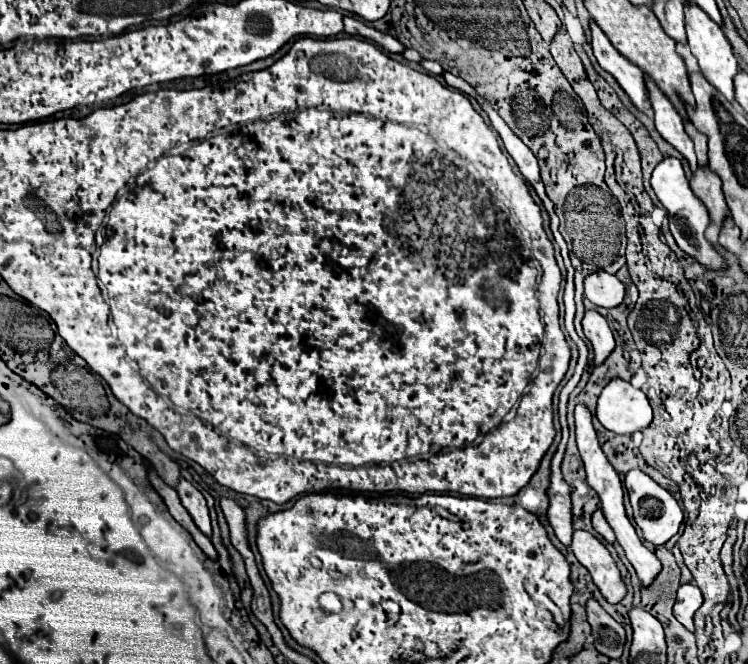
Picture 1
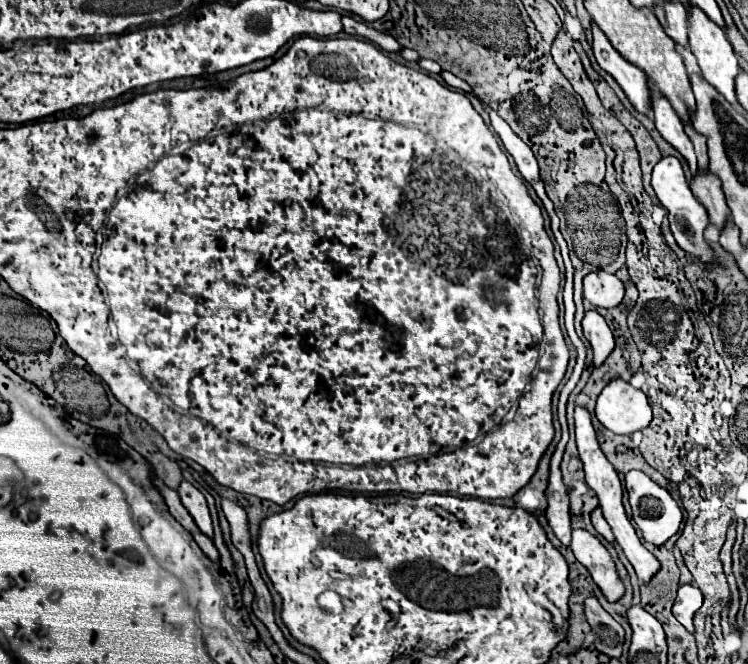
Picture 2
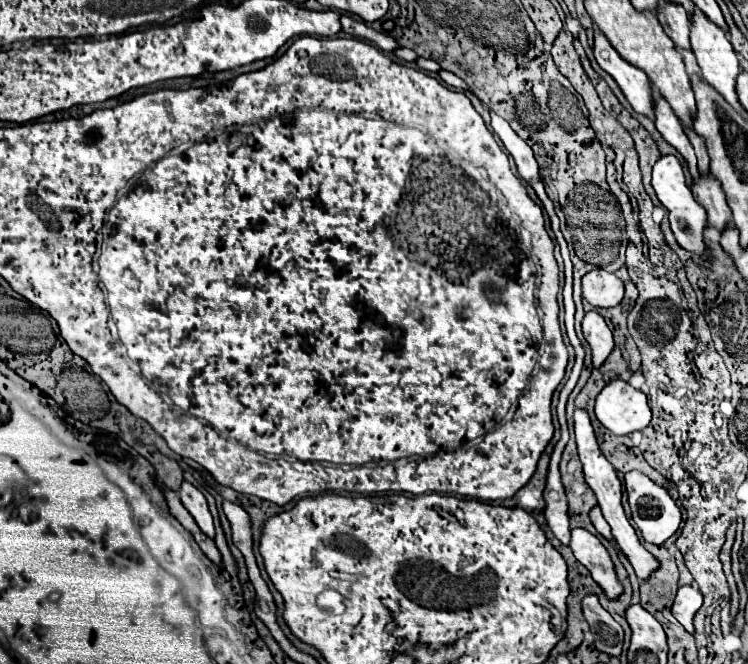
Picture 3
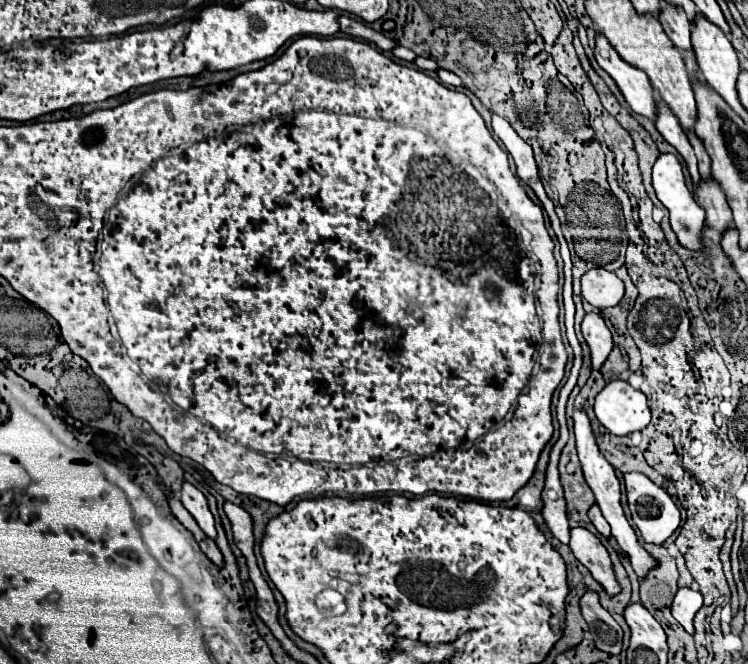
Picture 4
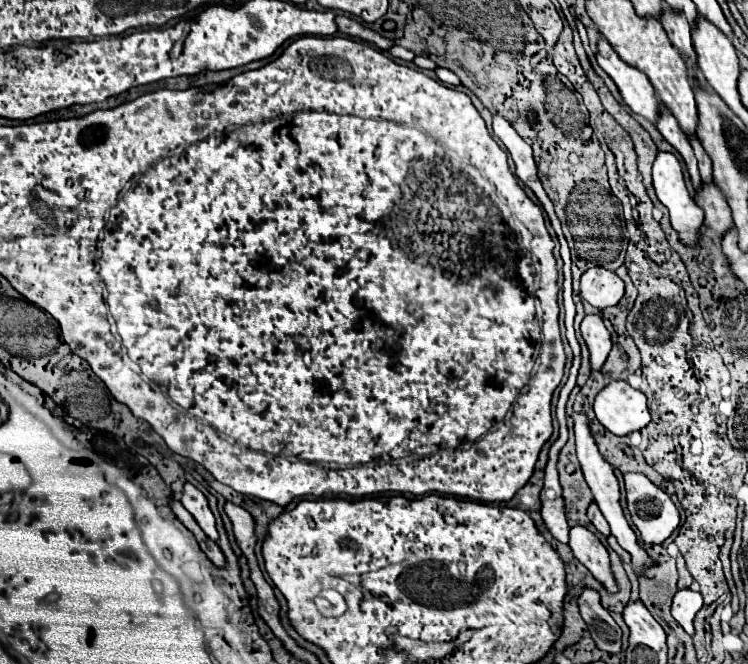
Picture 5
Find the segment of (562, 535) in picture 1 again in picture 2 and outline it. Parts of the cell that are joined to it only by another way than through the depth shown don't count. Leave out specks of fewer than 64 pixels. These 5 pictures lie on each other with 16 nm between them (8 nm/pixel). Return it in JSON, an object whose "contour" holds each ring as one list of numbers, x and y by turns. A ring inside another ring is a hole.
{"contour":[[558,470,554,474,550,474,548,480,548,488,546,488,546,520,552,528,552,532,556,534,556,538,568,546,570,544,570,510,568,510,568,496,566,496,566,488,560,480]]}

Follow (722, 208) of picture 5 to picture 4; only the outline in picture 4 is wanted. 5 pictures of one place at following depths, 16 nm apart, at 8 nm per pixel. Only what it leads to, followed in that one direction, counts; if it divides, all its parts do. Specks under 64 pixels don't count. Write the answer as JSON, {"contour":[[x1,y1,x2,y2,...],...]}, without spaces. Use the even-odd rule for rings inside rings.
{"contour":[[702,180,700,186,694,188,694,200,704,208,708,228,714,228,718,234,732,228,732,212,726,204,720,186,714,180,710,182]]}

